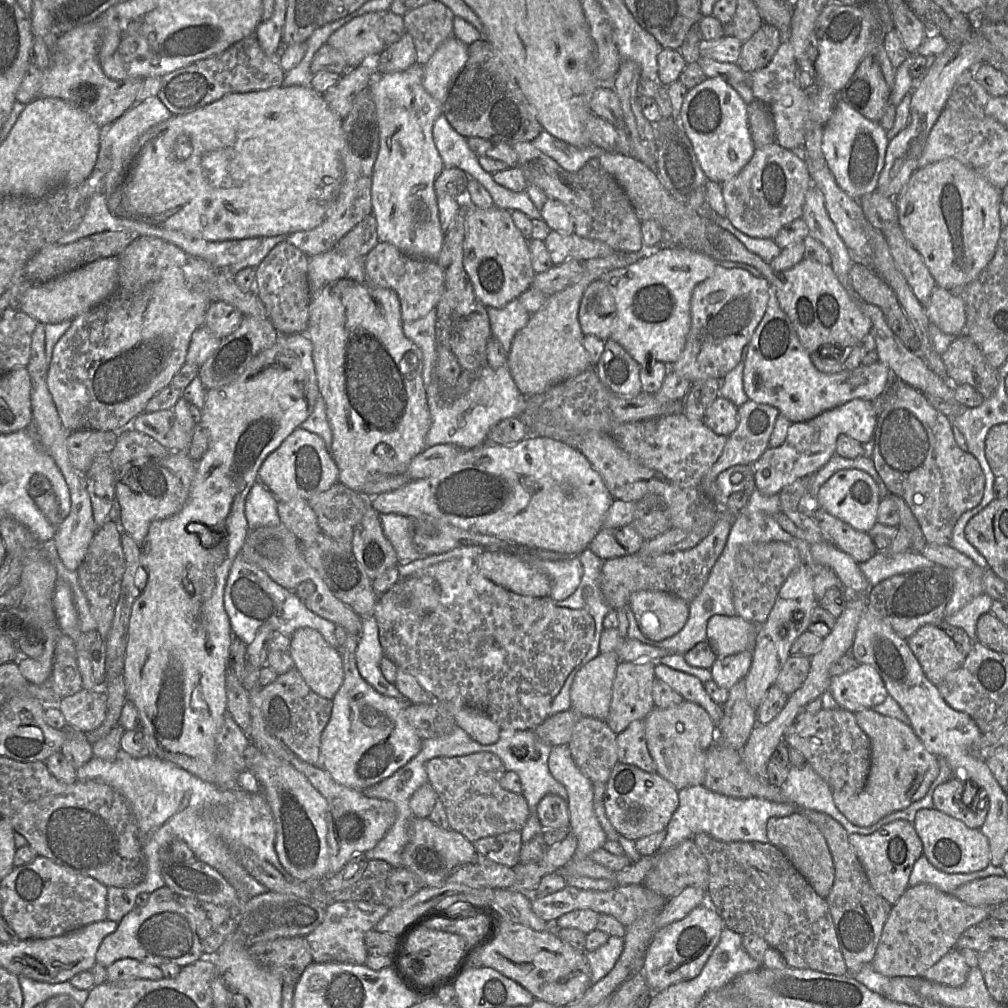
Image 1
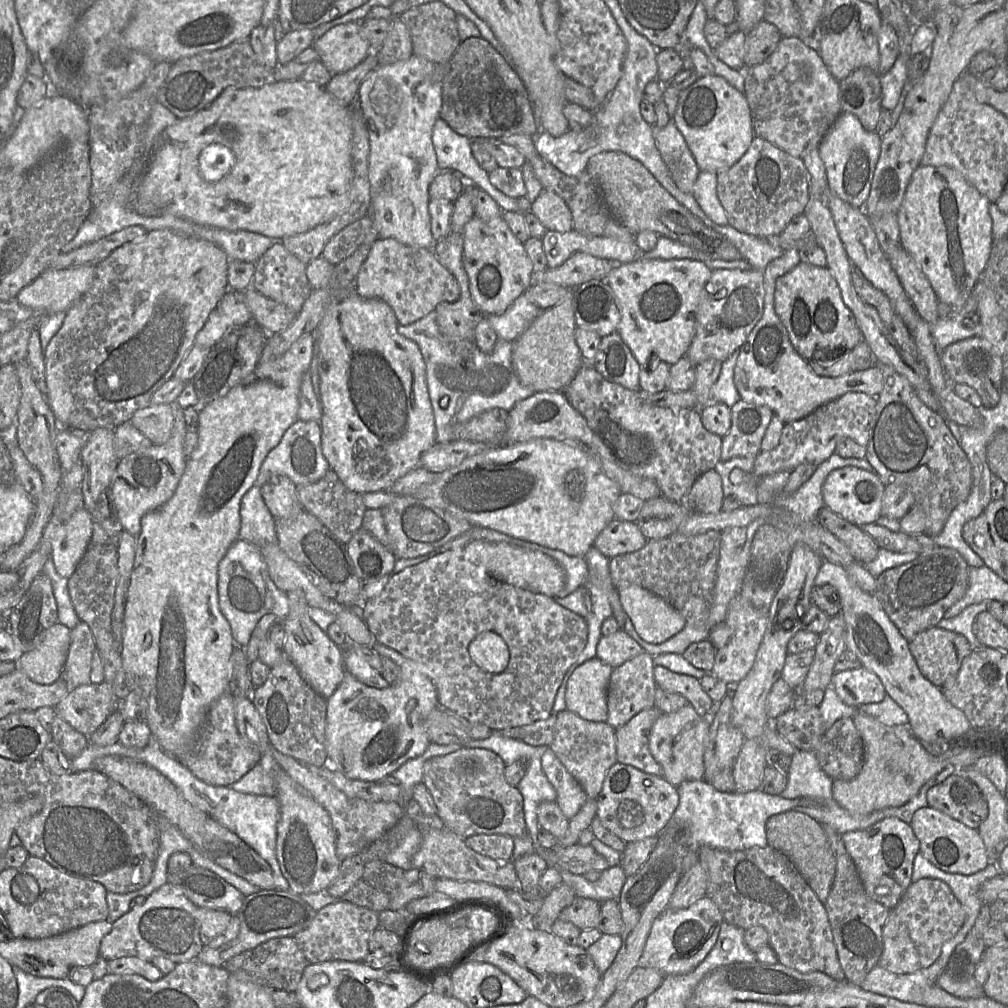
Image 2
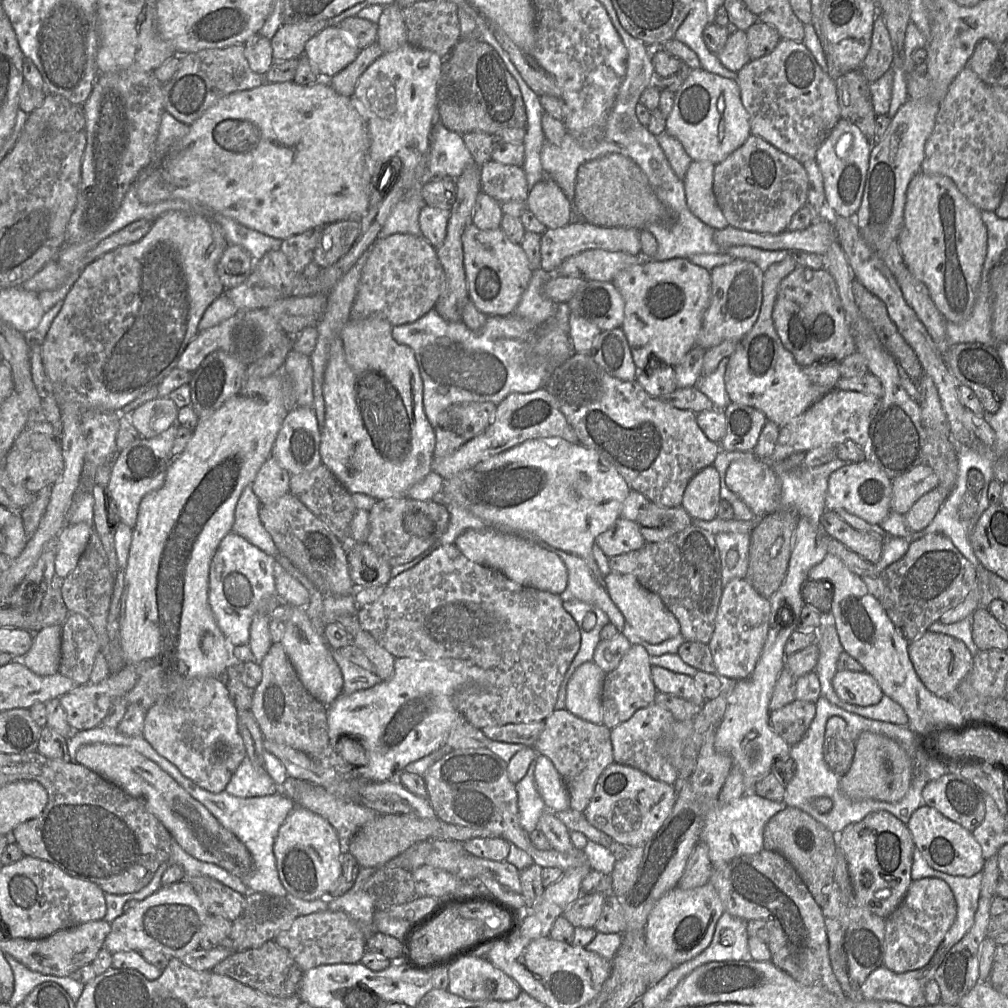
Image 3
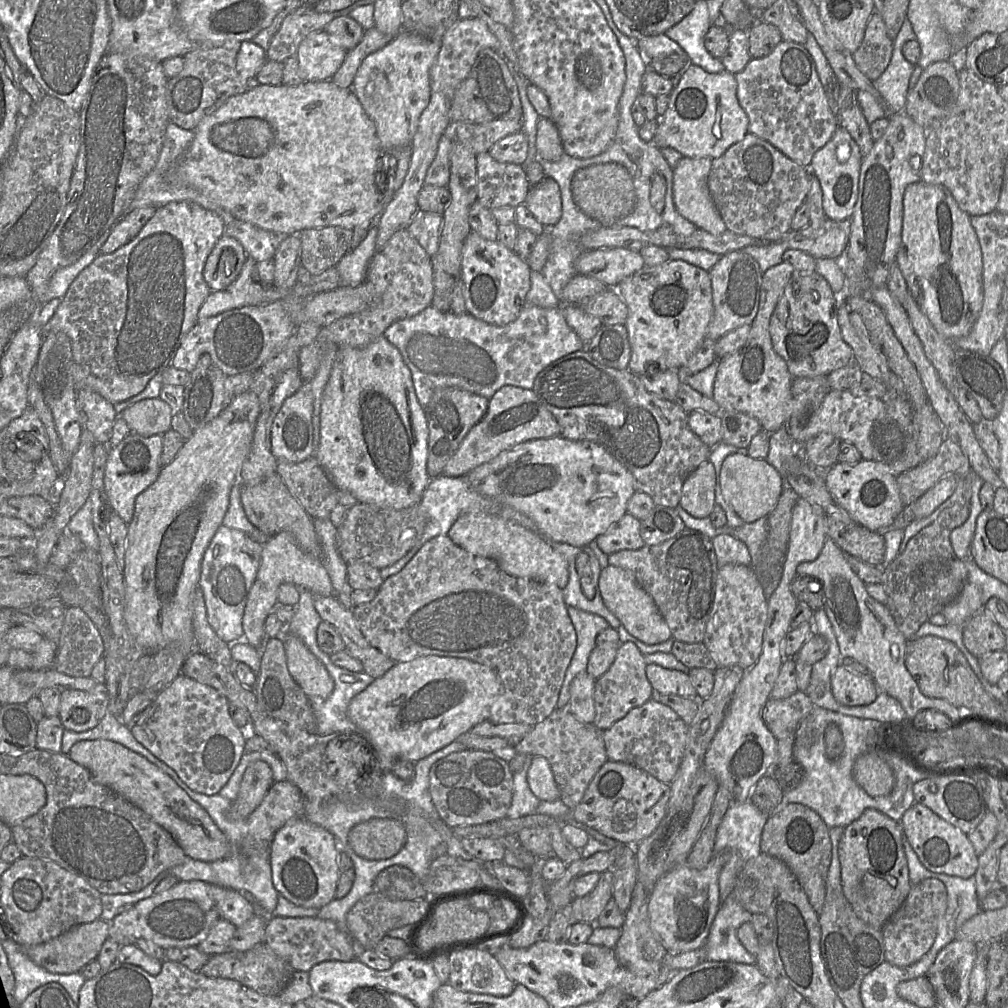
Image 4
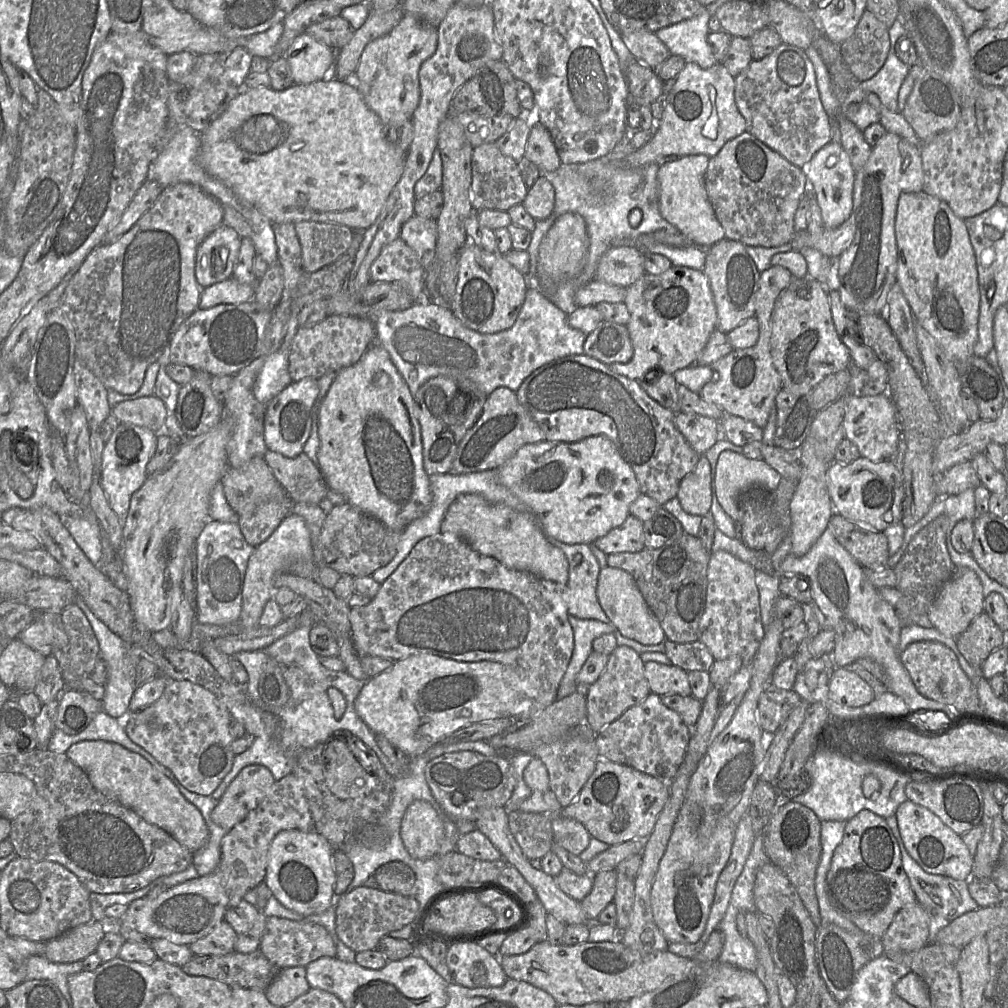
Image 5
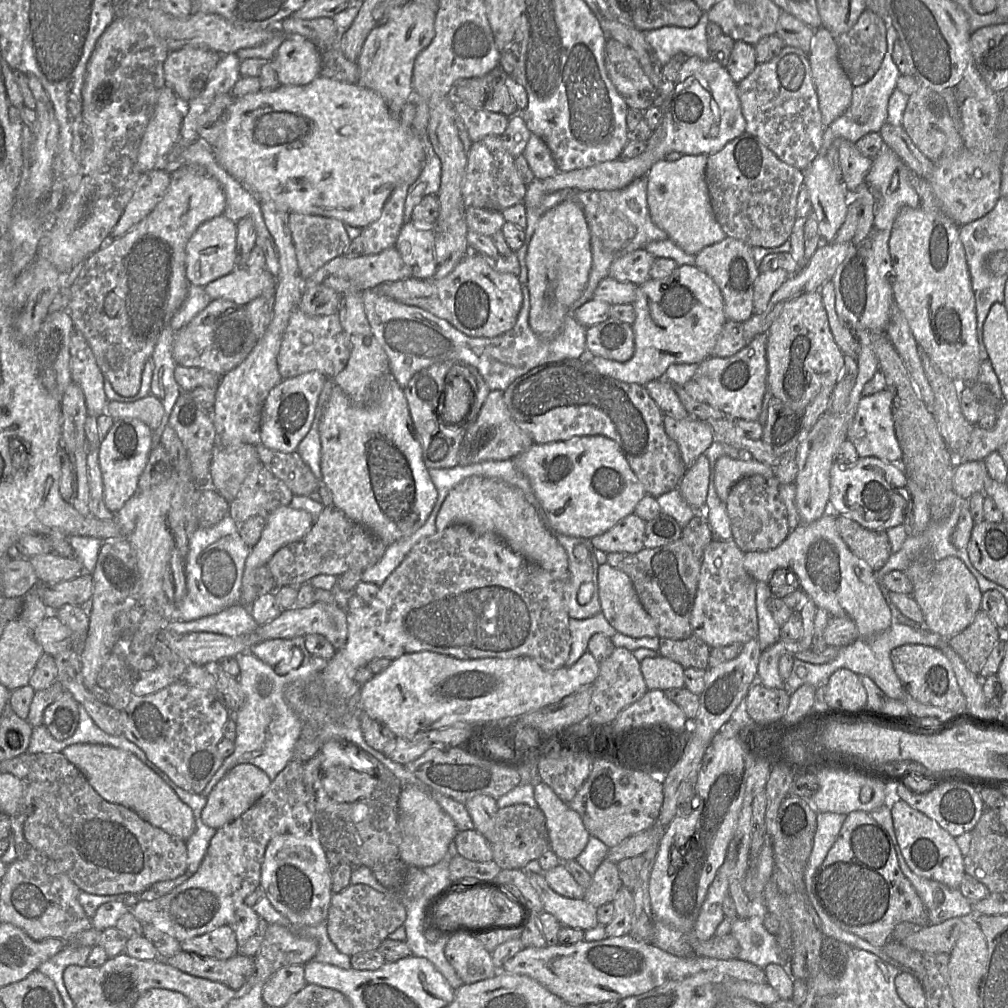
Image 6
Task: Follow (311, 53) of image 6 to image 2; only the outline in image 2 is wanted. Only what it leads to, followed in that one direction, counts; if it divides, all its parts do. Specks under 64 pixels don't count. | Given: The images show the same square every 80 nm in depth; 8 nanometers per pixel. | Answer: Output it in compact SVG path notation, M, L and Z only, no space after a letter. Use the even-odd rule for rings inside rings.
M360 22L337 25L317 38L312 46L319 55L319 61L333 74L340 74L360 64L371 52L369 42L364 37Z

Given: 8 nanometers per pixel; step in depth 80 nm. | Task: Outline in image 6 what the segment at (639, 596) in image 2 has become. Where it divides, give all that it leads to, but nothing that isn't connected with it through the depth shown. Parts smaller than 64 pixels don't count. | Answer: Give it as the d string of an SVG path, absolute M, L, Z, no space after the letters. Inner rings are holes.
M606 563L600 565L598 569L598 592L601 612L617 632L631 638L658 637L655 621L642 606L631 579L624 572Z

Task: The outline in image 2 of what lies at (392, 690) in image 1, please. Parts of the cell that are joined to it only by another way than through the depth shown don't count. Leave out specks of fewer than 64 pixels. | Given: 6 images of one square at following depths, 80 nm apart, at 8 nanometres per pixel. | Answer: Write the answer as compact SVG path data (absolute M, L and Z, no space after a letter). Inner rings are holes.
M354 644L353 647L345 648L343 658L345 670L363 684L377 689L390 686L382 675L367 662L363 655L362 645Z

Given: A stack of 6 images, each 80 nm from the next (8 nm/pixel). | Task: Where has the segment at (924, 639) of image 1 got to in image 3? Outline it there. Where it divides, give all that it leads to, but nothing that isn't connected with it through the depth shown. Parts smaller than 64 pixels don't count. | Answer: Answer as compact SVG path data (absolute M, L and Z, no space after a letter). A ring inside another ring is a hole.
M926 631L909 643L908 653L921 682L941 698L949 699L972 668L973 656L966 645L961 640L941 633Z

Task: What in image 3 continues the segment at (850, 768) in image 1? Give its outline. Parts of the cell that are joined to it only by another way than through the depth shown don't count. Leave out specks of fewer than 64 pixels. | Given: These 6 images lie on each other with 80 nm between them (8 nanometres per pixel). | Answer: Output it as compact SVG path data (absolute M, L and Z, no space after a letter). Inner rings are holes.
M795 699L778 710L770 711L769 722L772 729L793 746L803 738L815 714L815 703ZM831 717L825 728L823 757L828 768L839 776L845 775L855 754L855 741L840 717Z

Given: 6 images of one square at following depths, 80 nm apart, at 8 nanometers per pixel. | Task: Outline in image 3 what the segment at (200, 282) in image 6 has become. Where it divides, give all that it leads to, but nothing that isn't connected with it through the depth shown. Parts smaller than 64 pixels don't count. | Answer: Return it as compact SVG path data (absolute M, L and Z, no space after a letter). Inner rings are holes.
M228 245L217 266L217 275L225 290L245 282L255 269L255 260L241 246Z

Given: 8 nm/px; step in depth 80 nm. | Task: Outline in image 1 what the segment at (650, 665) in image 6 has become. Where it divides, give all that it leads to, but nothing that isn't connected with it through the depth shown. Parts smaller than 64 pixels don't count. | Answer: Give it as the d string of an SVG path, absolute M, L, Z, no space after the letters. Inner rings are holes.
M661 664L654 667L654 675L656 679L663 681L680 694L686 702L702 707L716 727L718 726L723 717L722 706L711 699L698 678Z

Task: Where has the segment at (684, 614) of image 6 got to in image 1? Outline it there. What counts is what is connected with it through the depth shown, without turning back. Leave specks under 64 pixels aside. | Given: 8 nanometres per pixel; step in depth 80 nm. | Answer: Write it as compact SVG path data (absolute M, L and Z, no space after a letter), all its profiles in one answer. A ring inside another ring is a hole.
M720 508L720 518L710 533L688 550L656 557L625 555L604 561L601 568L600 587L611 610L618 610L628 605L631 595L637 591L666 592L690 603L700 593L712 567L721 555L735 520L735 514L738 512Z

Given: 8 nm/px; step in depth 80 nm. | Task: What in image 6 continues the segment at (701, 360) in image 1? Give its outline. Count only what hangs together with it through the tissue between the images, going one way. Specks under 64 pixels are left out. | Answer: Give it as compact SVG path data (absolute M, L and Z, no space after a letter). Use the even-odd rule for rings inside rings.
M726 237L722 241L702 249L695 255L695 259L695 266L707 273L720 289L727 321L743 323L750 319L754 314L754 283L759 276L752 256L752 247L740 240Z

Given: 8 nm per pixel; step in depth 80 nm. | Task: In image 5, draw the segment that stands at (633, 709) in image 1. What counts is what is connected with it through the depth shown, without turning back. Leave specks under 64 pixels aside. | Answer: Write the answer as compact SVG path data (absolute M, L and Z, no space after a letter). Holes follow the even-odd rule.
M618 646L609 655L607 665L591 686L586 687L586 726L595 734L619 718L629 708L640 704L650 689L644 675L644 663L640 655L628 646Z

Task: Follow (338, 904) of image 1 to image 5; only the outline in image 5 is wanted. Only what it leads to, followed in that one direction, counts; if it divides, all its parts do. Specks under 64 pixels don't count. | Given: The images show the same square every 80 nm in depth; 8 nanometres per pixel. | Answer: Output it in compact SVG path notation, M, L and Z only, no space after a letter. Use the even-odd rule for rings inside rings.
M267 917L266 926L261 938L259 950L277 968L306 967L321 957L336 957L336 945L321 925L293 921L280 917Z

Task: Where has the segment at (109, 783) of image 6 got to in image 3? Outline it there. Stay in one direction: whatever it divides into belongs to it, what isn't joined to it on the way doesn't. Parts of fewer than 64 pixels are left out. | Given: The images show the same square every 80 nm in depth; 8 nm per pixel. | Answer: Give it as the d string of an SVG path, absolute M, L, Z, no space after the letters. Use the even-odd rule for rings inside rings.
M87 744L78 749L75 763L142 800L149 812L171 833L174 841L194 858L216 864L237 877L243 877L254 869L252 856L246 846L170 775L137 751L127 746Z

